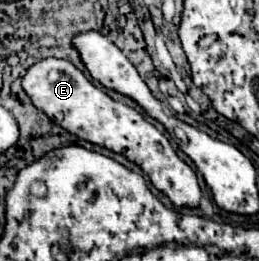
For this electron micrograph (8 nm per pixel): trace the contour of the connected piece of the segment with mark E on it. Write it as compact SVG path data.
M55 57L41 59L27 69L21 79L21 87L31 97L33 105L51 121L65 127L65 131L109 151L121 153L129 161L139 165L149 175L153 187L165 193L175 207L199 205L201 189L197 183L197 175L185 161L179 159L169 139L159 133L139 111L113 101L105 91L97 89L73 63Z

